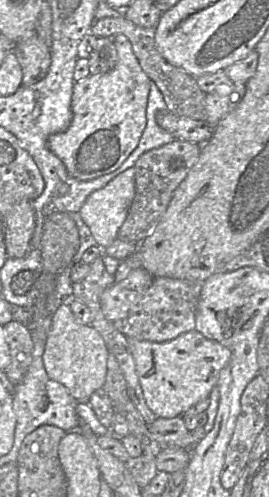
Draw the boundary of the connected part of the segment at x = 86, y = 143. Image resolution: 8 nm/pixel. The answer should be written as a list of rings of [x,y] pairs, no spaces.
[[[116,35],[118,61],[113,70],[89,75],[75,82],[72,95],[72,121],[61,133],[48,137],[49,149],[64,163],[72,178],[89,181],[115,171],[137,147],[146,127],[146,108],[151,80],[142,70],[130,40]]]

